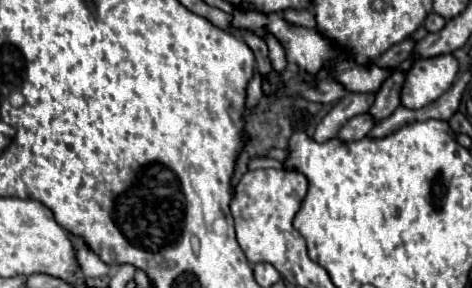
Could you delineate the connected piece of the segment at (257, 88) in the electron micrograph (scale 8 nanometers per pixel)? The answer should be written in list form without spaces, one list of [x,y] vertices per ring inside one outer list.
[[[255,71],[255,77],[249,81],[247,87],[247,107],[255,107],[261,97],[261,75]]]

